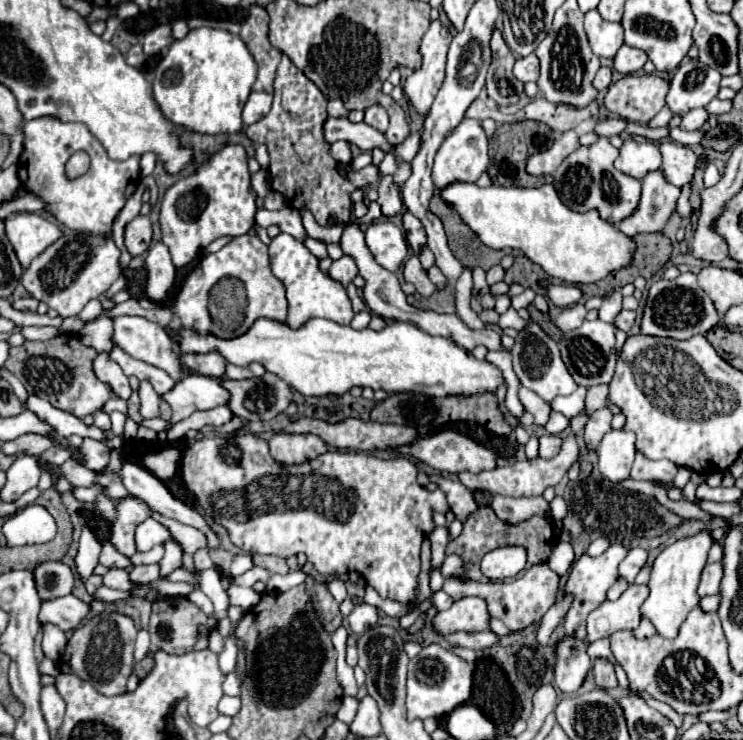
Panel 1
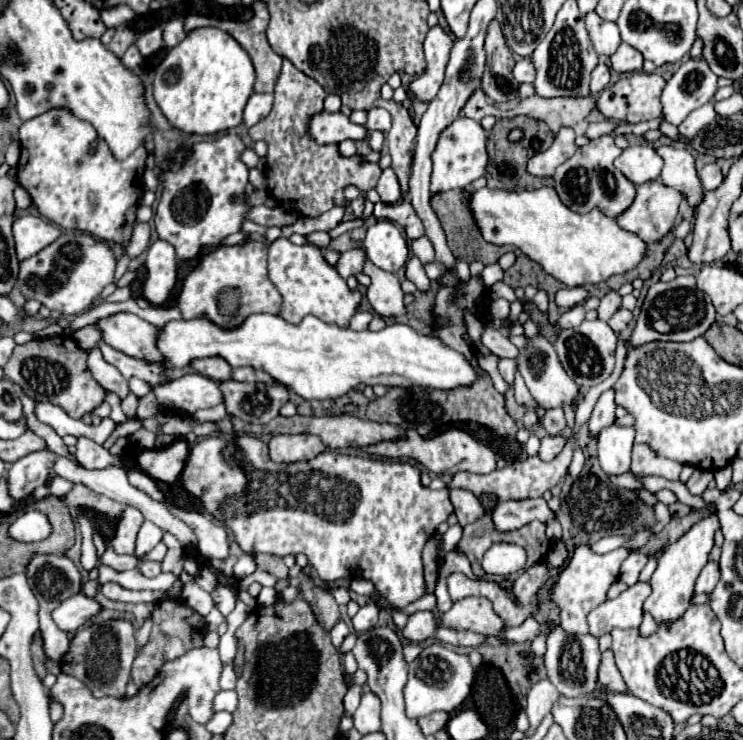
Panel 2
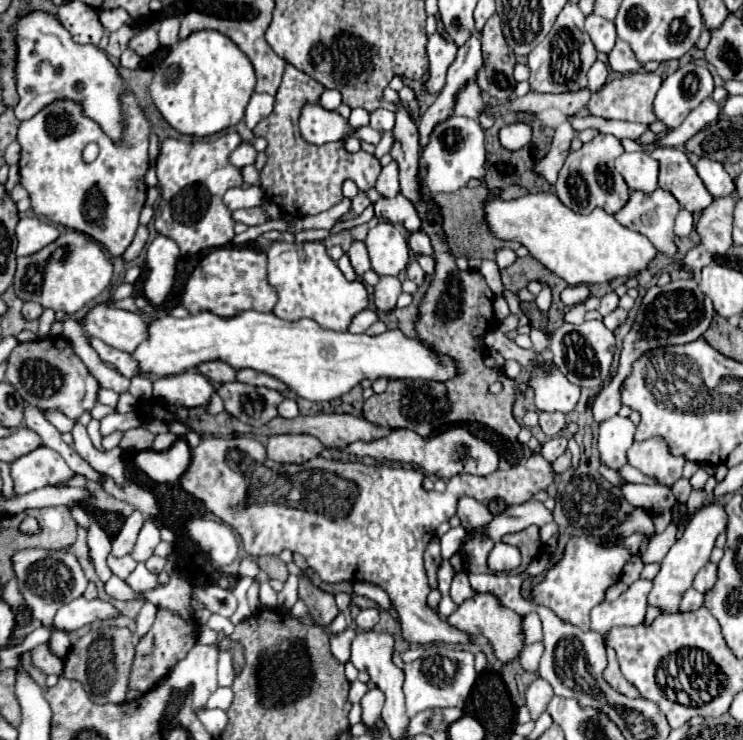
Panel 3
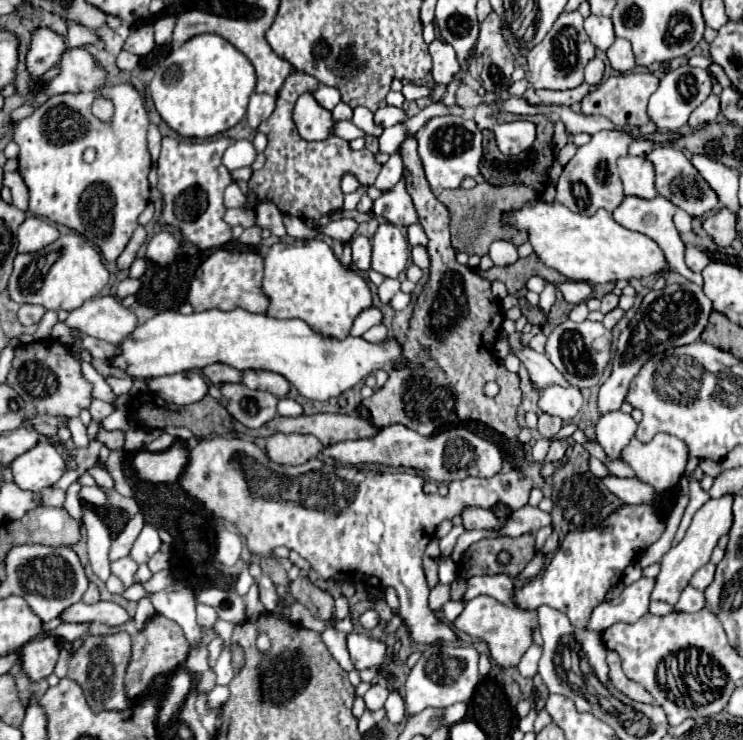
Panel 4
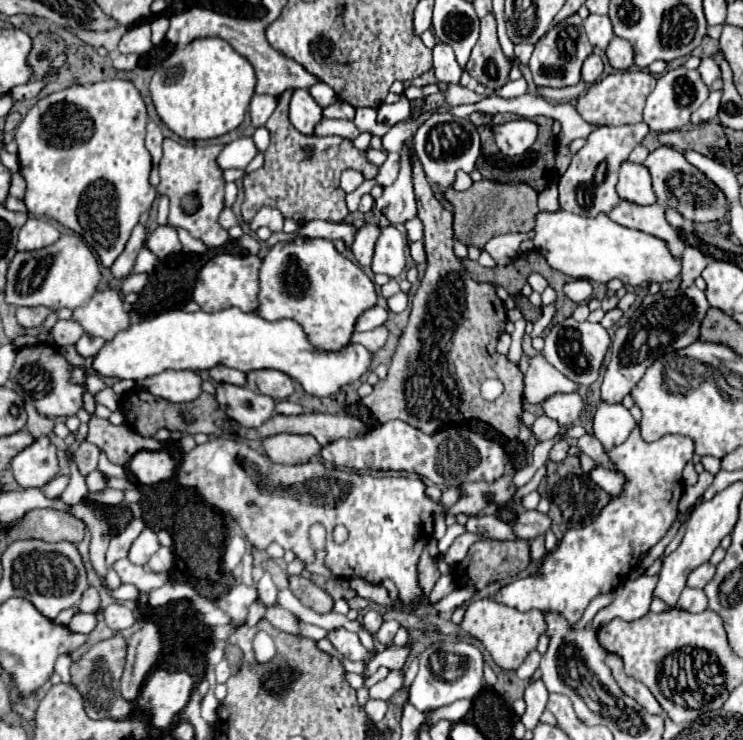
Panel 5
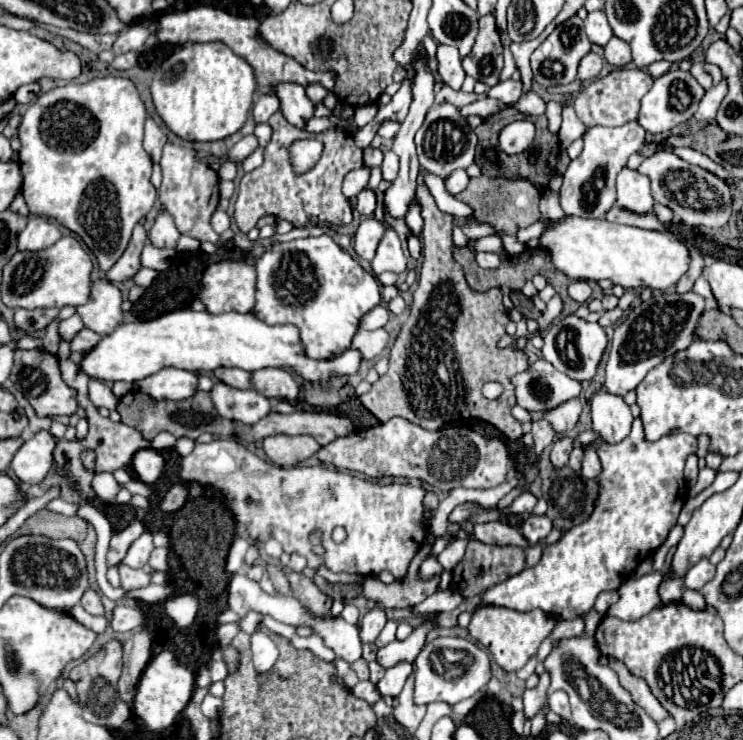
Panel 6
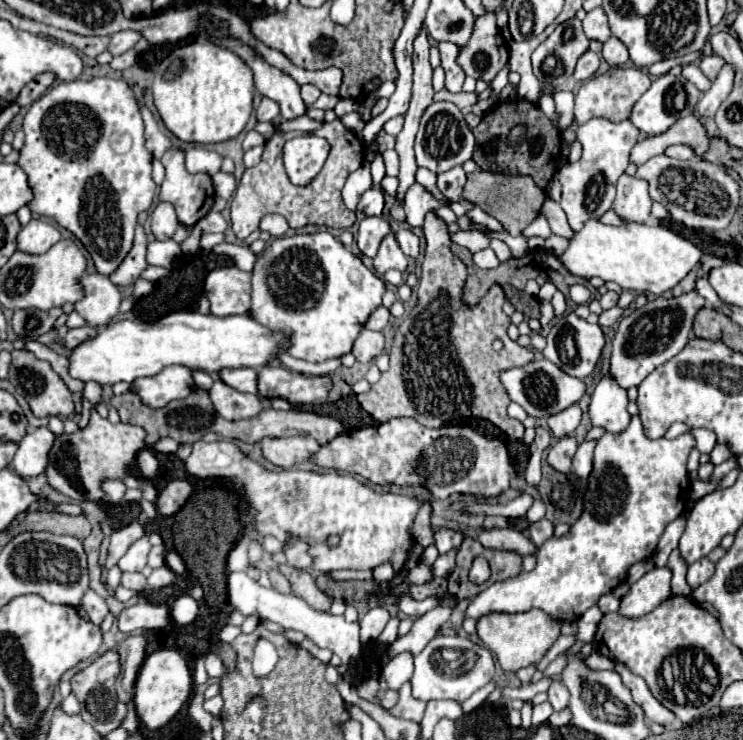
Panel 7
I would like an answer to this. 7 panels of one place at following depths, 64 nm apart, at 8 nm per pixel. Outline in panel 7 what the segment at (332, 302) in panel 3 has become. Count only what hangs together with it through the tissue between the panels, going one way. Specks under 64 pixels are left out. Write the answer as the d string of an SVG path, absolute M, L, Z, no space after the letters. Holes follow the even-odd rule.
M314 232L314 234L292 234L292 236L282 236L282 238L276 238L274 242L270 242L270 246L258 256L256 264L254 264L254 272L252 272L252 308L250 308L250 316L260 322L262 326L266 326L268 330L276 332L276 334L282 334L284 336L284 342L280 342L280 348L290 354L292 358L298 358L298 360L306 360L306 362L324 362L328 358L342 358L344 354L352 352L352 344L354 340L358 338L360 330L364 328L366 320L370 318L370 314L382 306L382 296L386 292L386 282L376 276L372 270L368 270L362 260L358 256L354 256L348 248L344 248L344 244L334 238L330 232Z

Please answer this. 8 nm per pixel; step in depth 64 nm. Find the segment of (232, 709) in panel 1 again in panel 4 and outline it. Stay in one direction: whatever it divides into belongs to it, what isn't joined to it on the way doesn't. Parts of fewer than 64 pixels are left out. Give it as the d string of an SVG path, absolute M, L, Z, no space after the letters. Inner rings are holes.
M214 686L212 692L208 694L208 706L220 708L228 700L228 688L226 686Z

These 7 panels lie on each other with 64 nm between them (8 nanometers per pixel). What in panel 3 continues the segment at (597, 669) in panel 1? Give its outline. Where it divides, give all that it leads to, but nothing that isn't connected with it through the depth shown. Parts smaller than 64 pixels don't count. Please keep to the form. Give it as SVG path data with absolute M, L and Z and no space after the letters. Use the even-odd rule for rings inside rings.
M606 648L608 652L608 668L604 670L604 678L606 682L618 690L620 694L628 696L628 698L642 698L642 694L636 690L636 686L632 686L622 674L620 674L620 666L618 666L618 660L616 660L616 652L612 648Z

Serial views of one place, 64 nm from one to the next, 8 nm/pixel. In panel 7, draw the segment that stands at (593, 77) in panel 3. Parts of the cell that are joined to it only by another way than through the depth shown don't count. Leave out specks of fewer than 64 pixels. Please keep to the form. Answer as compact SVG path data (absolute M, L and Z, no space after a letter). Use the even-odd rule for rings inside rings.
M586 50L586 52L578 58L578 64L576 64L576 68L574 68L572 78L574 78L576 82L584 82L584 80L588 80L588 78L592 78L592 76L596 74L598 66L600 66L600 58L598 58L592 50Z

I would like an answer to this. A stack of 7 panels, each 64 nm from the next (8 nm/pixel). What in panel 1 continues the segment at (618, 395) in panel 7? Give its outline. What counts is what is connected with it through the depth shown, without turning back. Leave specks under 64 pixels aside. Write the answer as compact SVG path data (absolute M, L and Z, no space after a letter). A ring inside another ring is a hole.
M610 430L608 434L604 434L596 452L600 458L600 472L610 482L620 482L630 476L636 452L634 440L636 436L626 430Z

